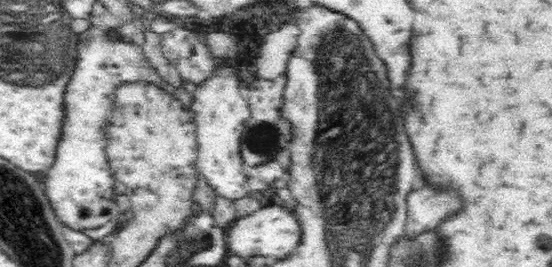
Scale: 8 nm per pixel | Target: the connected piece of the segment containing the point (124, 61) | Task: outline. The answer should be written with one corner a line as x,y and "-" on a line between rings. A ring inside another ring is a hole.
105,18
100,24
91,23
91,25
80,26
77,29
76,73
72,73
72,85
68,85
68,129
64,129
64,141
60,141
60,153
56,157
56,165
48,169
48,173
44,175
44,179
40,177
40,181
59,219
72,229
92,233
97,227
106,225
108,221
124,219
114,201
116,193
112,189
116,181
112,177
112,171
108,169
108,163
104,157
104,135
100,133
100,125
104,125
104,117
108,117
108,103
112,103
108,99
114,97
114,90
122,82
143,80
160,85
160,88
170,93
174,93
174,89
164,79
161,79
149,64
141,46
116,39
111,35
112,32
118,34
115,22

